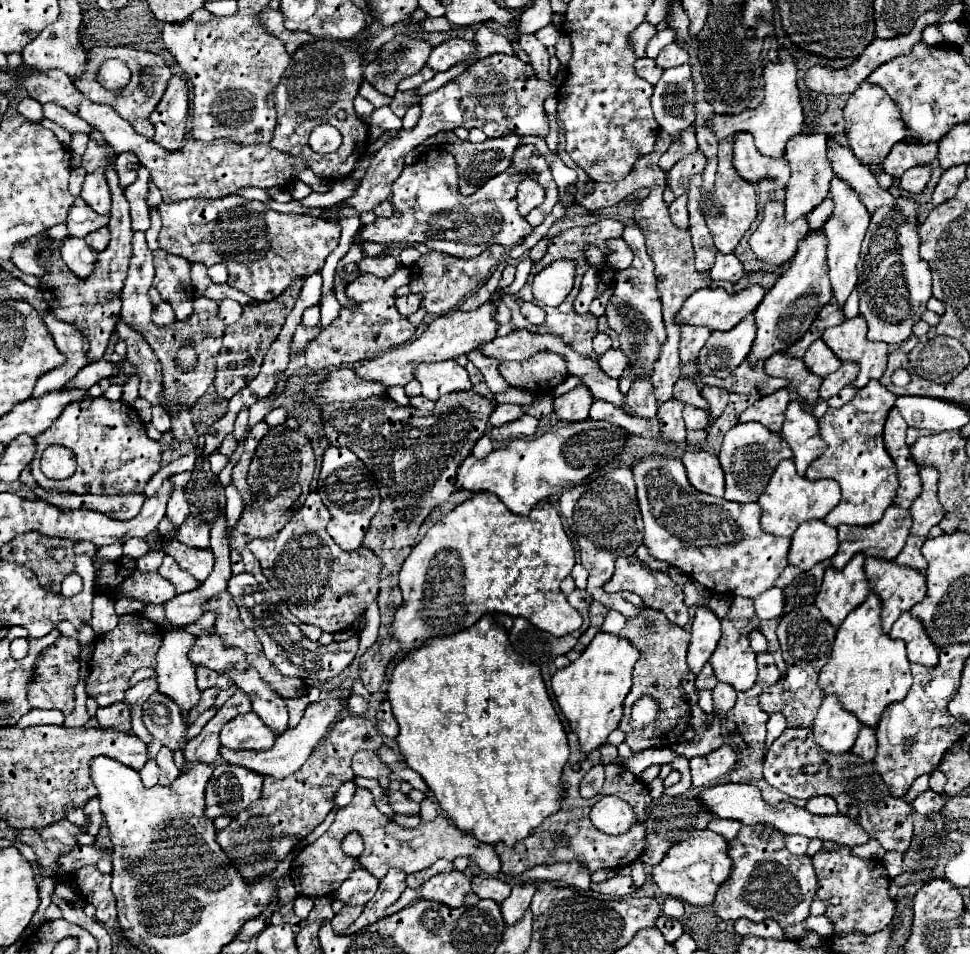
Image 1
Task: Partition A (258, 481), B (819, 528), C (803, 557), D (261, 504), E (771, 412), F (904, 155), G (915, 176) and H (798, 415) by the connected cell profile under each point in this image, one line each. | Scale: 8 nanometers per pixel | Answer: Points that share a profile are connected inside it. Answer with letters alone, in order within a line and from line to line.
A D
B C
E
F
G
H

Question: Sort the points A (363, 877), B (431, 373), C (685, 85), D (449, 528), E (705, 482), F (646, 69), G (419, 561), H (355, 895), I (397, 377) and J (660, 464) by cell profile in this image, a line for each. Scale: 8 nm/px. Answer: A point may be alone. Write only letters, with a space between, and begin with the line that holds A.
A H
B
C
D G
E
F
I
J

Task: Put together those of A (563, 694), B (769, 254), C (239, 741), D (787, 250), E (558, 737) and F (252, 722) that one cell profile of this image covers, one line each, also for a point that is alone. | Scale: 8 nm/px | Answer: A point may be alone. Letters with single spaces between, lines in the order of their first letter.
A
B D
C F
E

